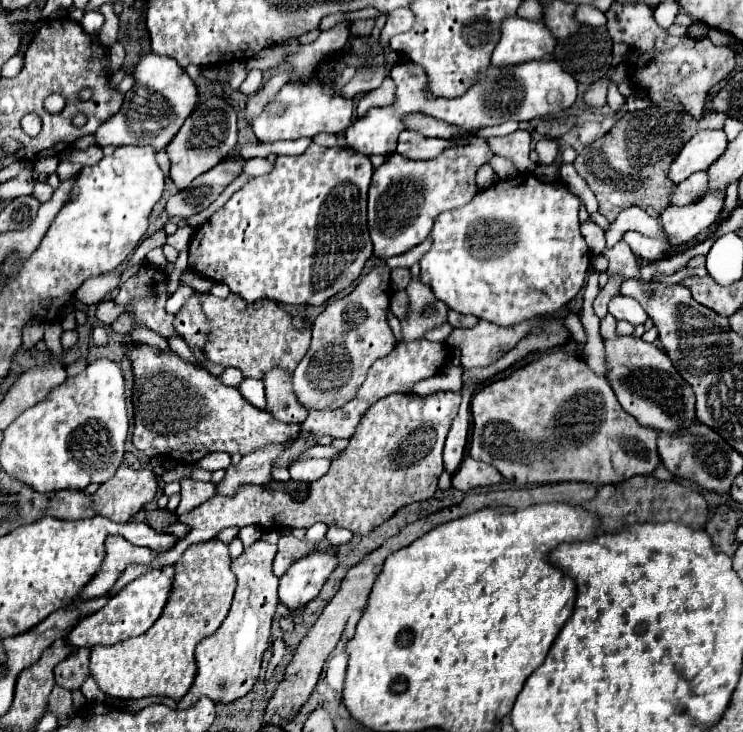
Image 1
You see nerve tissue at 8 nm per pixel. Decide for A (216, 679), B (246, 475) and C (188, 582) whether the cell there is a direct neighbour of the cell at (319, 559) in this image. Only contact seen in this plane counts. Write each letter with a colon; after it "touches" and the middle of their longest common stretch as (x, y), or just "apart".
A: touches (278, 589)
B: apart
C: apart

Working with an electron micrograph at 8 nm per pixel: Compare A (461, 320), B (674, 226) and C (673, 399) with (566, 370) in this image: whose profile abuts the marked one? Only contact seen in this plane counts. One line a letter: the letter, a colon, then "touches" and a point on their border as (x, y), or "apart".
A: apart
B: apart
C: touches (625, 410)

